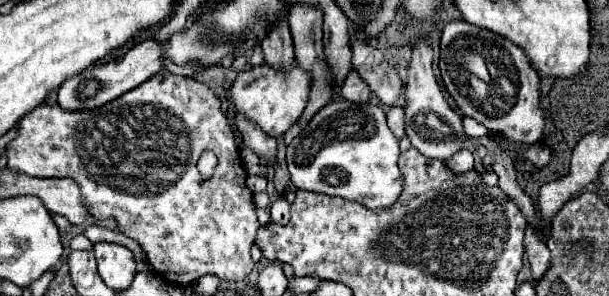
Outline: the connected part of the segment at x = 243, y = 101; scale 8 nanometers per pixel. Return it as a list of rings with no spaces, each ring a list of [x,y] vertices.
[[[267,65],[253,67],[249,71],[239,73],[227,93],[231,113],[243,115],[247,121],[253,121],[267,135],[279,137],[301,117],[309,97],[309,83],[311,83],[309,73],[297,69],[297,65],[293,65],[291,73],[281,73]]]

